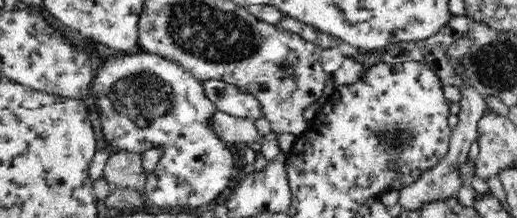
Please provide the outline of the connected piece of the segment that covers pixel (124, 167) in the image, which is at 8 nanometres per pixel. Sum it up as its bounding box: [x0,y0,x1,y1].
[102,153,148,195]

